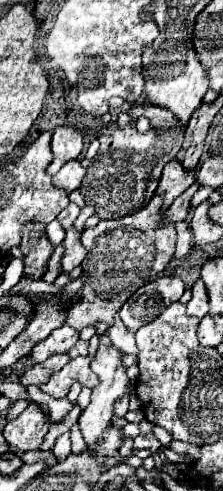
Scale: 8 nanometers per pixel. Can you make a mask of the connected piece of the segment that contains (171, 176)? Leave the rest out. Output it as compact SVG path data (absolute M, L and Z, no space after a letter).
M172 160L164 166L164 172L162 172L162 178L160 178L160 184L156 188L156 194L164 198L164 204L162 204L162 210L168 208L174 198L178 198L188 186L194 184L194 170L192 172L186 172L182 168L180 162Z

